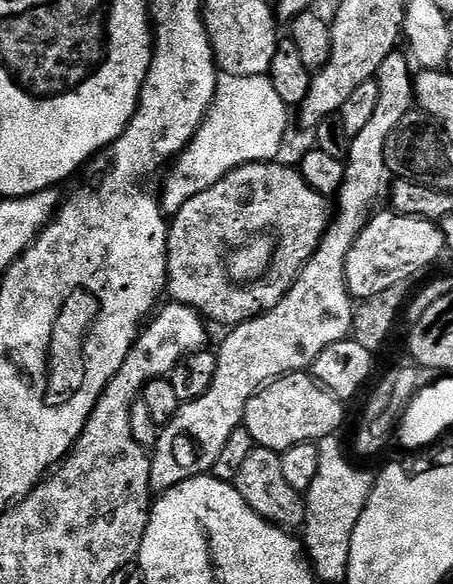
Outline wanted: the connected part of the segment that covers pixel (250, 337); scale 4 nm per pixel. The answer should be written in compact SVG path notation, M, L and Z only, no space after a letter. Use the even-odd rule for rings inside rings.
M393 52L390 56L386 56L386 60L382 60L382 68L378 68L374 79L378 84L378 108L374 108L370 124L366 124L366 128L362 128L362 132L358 132L351 139L344 163L342 188L338 195L340 203L337 204L336 210L334 206L334 217L329 221L314 256L300 269L300 274L288 289L288 295L274 309L267 310L265 314L259 314L257 318L251 318L248 322L241 322L225 333L228 335L225 336L224 343L221 344L220 350L215 351L216 371L210 388L193 402L183 403L174 420L170 420L170 424L159 431L156 445L150 454L153 491L163 492L191 478L205 477L214 468L218 456L222 456L226 440L230 440L235 430L241 429L246 404L259 390L278 378L286 377L287 374L307 371L314 364L314 360L318 360L318 356L326 352L326 348L352 334L354 299L348 293L347 279L350 248L354 248L354 240L360 235L362 228L366 228L369 218L377 209L376 201L379 200L380 193L383 190L385 193L386 183L390 178L386 164L386 144L398 128L398 124L402 124L406 115L413 113L414 110L414 70L409 59L405 58L400 52Z

